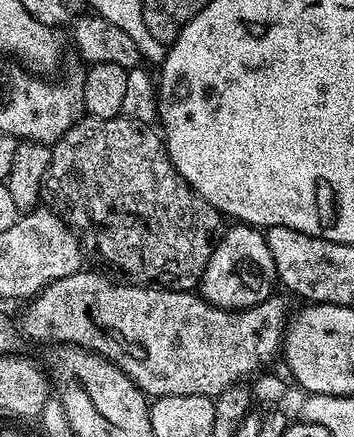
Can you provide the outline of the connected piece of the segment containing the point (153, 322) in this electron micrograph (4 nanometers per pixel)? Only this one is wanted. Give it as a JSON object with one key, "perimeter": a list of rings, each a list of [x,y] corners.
{"perimeter":[[[82,270],[71,274],[62,280],[56,280],[55,283],[46,286],[42,292],[38,292],[36,296],[28,303],[29,309],[22,314],[21,320],[19,316],[19,328],[26,337],[29,336],[33,340],[54,340],[52,343],[57,346],[72,346],[74,348],[86,348],[88,352],[93,352],[96,356],[102,356],[103,359],[109,360],[117,368],[122,368],[135,383],[137,383],[146,397],[156,398],[159,396],[178,396],[179,394],[199,394],[215,398],[223,390],[240,385],[244,376],[252,377],[254,374],[260,373],[262,370],[268,369],[273,359],[280,357],[283,352],[285,343],[285,329],[287,321],[290,319],[291,311],[280,300],[277,294],[264,300],[261,304],[256,304],[253,308],[238,308],[230,310],[228,308],[217,308],[214,304],[209,304],[196,291],[191,292],[172,292],[170,288],[159,288],[156,286],[142,286],[139,284],[130,284],[128,282],[120,282],[116,284],[113,280],[108,280],[105,276],[100,276],[97,272],[88,272]]]}

